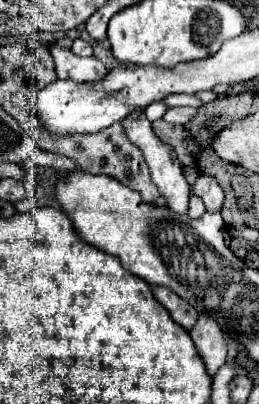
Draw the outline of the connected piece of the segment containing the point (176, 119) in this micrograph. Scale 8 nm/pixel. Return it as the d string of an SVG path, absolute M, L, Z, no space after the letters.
M176 106L176 108L168 108L168 112L164 114L164 120L172 122L172 124L186 124L194 118L194 114L196 114L196 108Z

